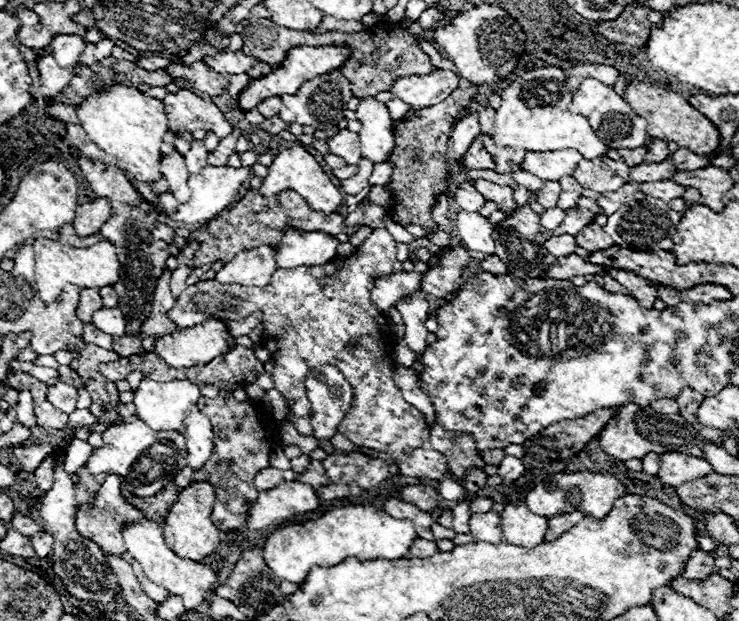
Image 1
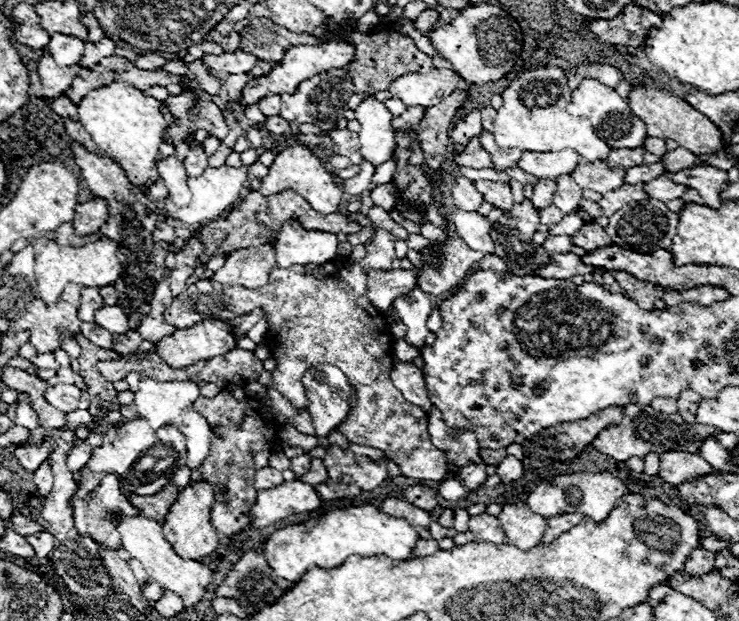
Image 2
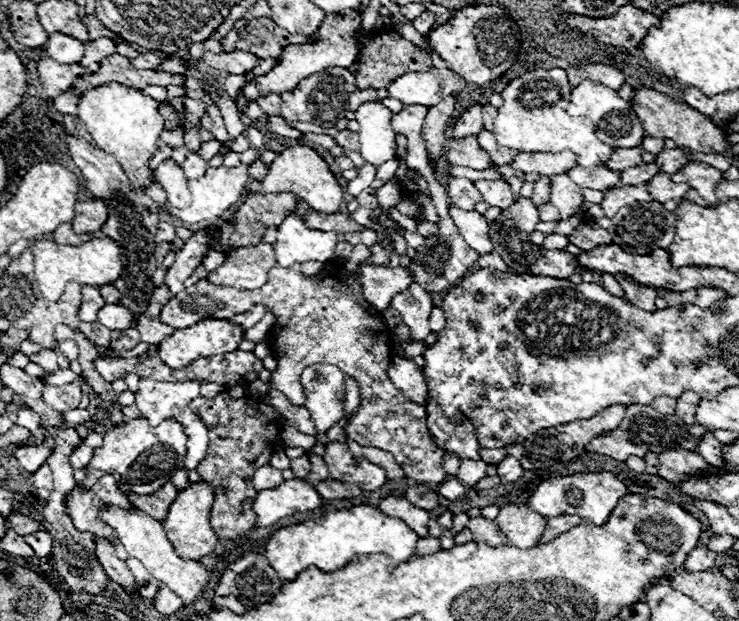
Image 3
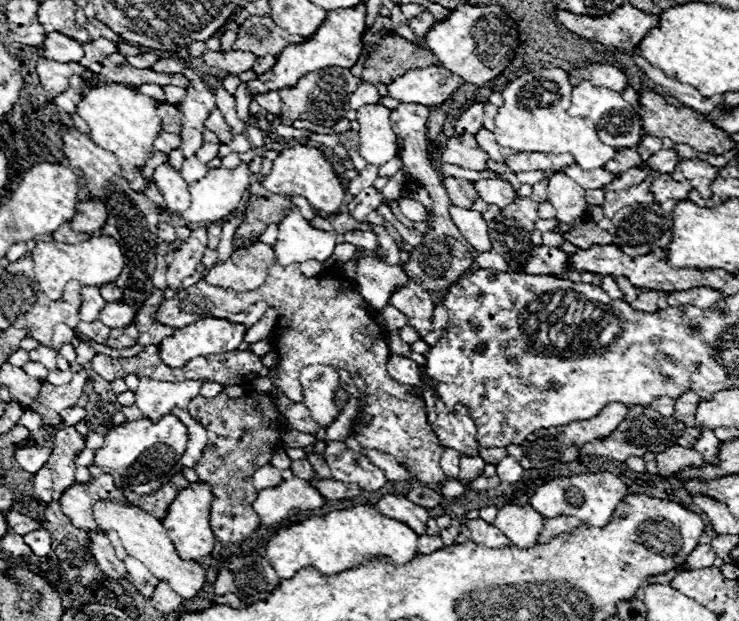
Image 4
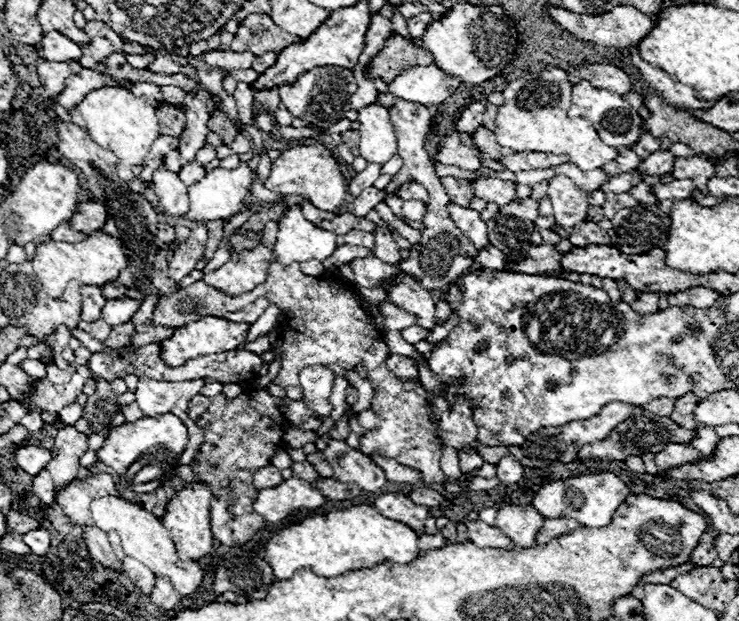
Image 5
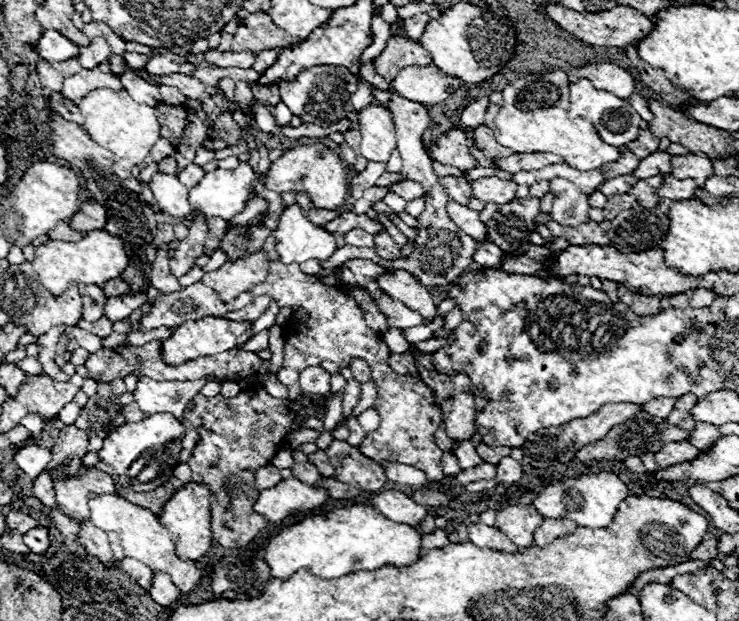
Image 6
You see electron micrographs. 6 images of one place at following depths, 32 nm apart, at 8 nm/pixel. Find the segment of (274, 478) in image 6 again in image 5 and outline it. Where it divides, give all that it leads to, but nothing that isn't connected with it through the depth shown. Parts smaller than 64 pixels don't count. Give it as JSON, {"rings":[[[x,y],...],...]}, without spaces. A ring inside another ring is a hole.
{"rings":[[[264,466],[260,470],[254,472],[254,486],[258,490],[262,488],[272,488],[272,486],[278,486],[282,482],[282,476],[280,476],[280,470],[276,466]]]}

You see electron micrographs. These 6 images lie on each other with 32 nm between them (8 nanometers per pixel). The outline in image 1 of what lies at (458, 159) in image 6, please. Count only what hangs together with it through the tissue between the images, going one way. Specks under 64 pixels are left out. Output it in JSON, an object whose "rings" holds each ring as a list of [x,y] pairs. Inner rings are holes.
{"rings":[[[474,138],[472,146],[468,148],[466,152],[466,158],[464,158],[464,164],[472,170],[494,170],[496,164],[494,164],[494,158],[492,154],[488,154],[488,150],[484,148],[482,144],[482,138]]]}

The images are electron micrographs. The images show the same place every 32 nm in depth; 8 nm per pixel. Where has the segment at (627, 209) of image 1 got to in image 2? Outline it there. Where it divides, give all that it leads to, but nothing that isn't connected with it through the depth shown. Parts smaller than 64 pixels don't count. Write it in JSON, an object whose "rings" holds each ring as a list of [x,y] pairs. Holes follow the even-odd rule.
{"rings":[[[648,198],[648,202],[630,202],[628,206],[622,206],[604,228],[606,234],[610,234],[612,242],[620,248],[628,248],[632,252],[652,252],[652,250],[668,250],[672,246],[672,238],[676,234],[678,226],[678,212],[672,212],[666,208],[664,202]]]}

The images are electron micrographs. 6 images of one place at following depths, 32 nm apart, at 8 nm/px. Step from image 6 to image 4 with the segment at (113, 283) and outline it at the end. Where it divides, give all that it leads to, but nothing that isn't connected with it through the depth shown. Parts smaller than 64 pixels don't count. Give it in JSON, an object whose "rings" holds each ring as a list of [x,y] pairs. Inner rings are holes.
{"rings":[[[108,284],[108,286],[100,286],[100,294],[106,302],[116,302],[122,298],[122,290],[116,284]]]}

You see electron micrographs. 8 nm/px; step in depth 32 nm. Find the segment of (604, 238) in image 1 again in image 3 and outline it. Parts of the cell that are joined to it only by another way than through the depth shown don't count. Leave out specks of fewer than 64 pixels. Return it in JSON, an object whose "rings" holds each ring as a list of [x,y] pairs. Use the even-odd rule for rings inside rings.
{"rings":[[[586,222],[582,224],[574,234],[568,236],[570,242],[582,250],[592,250],[596,246],[606,246],[610,244],[610,234],[600,228],[596,222]]]}

